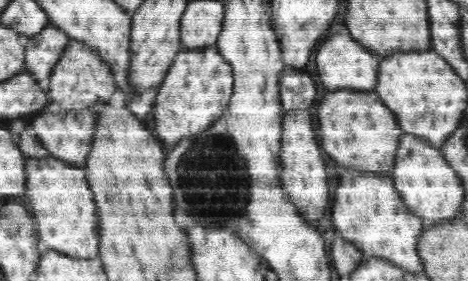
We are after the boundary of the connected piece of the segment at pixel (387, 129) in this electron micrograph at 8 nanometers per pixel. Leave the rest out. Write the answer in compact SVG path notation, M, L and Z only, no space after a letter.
M355 89L327 92L320 102L317 122L321 146L337 164L341 162L343 166L365 172L387 172L394 168L398 158L399 138L405 132L401 132L395 113L383 104L376 92Z

